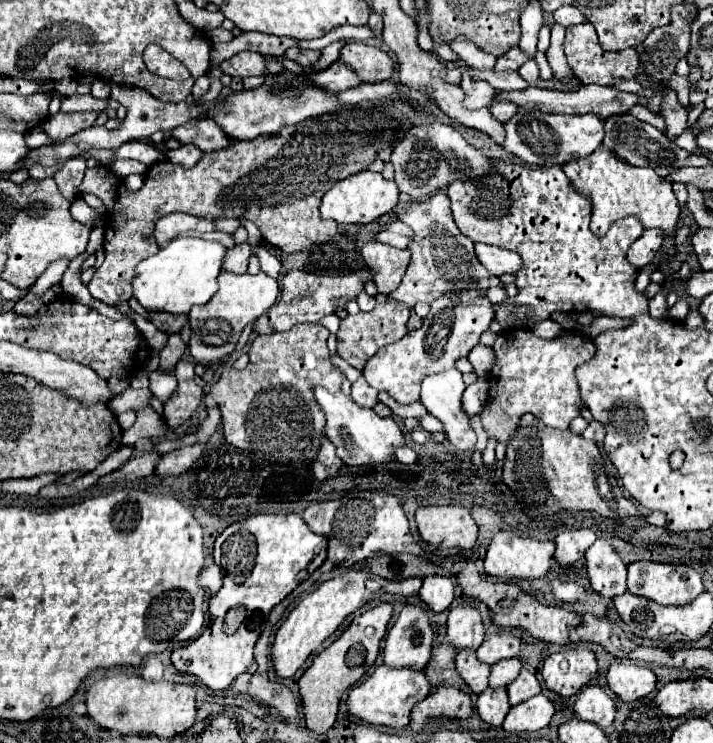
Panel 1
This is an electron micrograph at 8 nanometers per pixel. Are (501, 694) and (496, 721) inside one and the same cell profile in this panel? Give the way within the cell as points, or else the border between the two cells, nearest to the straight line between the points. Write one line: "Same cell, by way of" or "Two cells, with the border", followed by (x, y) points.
Same cell, by way of (503, 708)

